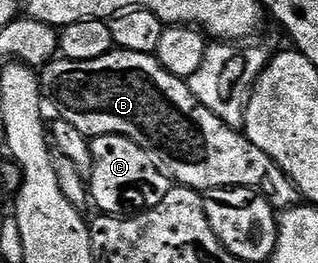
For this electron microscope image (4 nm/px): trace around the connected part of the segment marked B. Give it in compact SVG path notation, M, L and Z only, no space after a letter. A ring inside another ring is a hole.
M113 50L90 62L73 62L56 58L38 73L43 99L56 108L58 119L77 126L88 138L96 136L124 136L155 159L160 170L176 185L194 188L202 194L214 188L251 188L260 192L271 207L286 210L300 203L299 191L294 182L265 154L249 142L240 129L230 128L217 114L210 112L191 92L190 83L184 77L169 74L156 56L150 52L124 52Z

